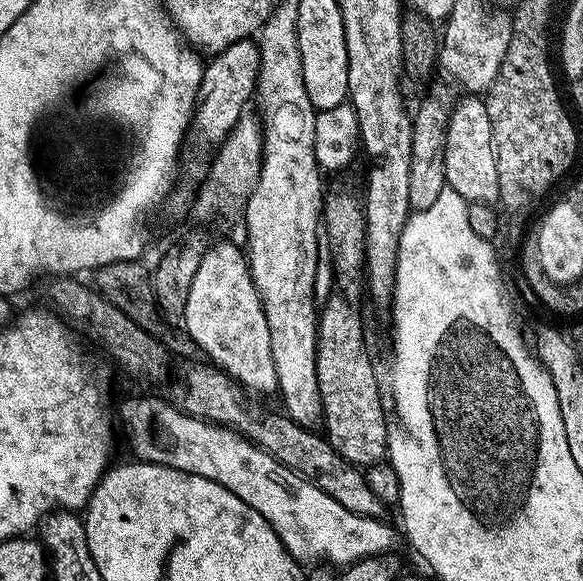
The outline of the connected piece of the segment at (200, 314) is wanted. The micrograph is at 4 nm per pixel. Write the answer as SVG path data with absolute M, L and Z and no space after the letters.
M231 242L214 243L204 254L191 282L181 319L184 331L218 369L244 389L274 395L278 391L272 340L246 255Z

